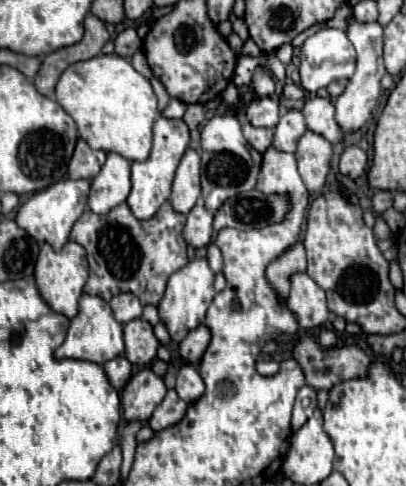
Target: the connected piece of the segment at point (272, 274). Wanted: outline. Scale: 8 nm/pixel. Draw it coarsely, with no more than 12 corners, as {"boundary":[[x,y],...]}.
{"boundary":[[301,242],[269,264],[265,276],[281,302],[289,296],[289,276],[305,272]]}

